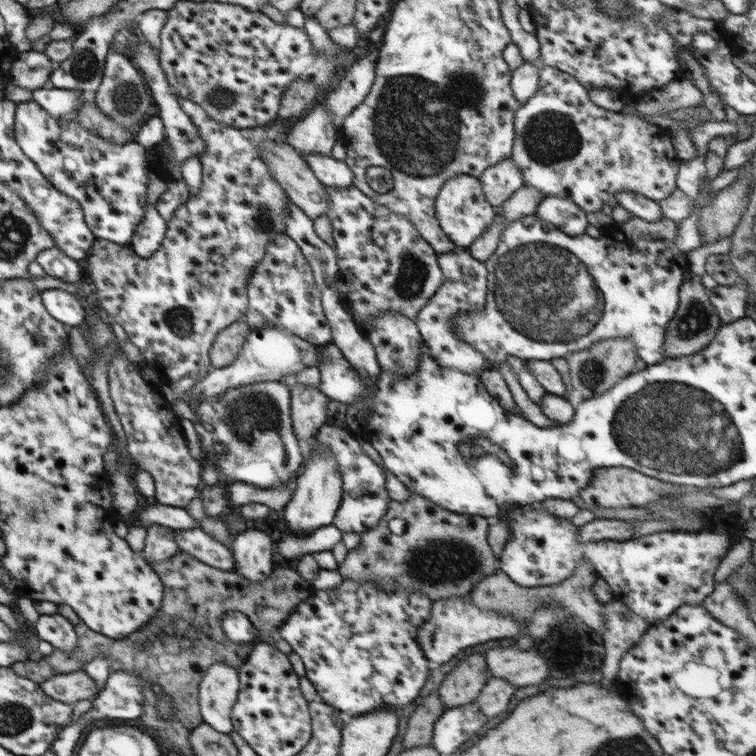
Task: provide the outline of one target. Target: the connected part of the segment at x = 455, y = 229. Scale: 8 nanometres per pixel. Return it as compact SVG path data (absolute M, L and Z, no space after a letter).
M456 175L448 179L440 189L435 202L435 215L442 230L457 246L469 247L482 236L488 225L494 221L496 209L484 198L480 179L470 175Z

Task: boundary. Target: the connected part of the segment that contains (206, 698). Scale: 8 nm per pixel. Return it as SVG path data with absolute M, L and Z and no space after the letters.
M217 662L207 669L200 685L200 710L203 722L229 735L233 731L232 707L236 703L240 681L238 669Z

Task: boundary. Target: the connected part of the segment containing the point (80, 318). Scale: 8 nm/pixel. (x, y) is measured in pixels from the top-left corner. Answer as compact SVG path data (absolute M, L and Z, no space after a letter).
M47 289L42 292L43 304L50 316L69 328L82 327L86 314L76 294L63 289Z

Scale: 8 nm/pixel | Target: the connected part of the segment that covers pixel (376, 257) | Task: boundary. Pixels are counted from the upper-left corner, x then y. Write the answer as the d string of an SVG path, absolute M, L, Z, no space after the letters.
M353 184L350 187L326 185L328 192L328 218L332 225L332 234L336 242L337 263L339 271L334 282L338 289L339 300L347 307L353 320L370 323L378 319L384 311L398 312L416 322L416 315L438 292L444 282L444 276L438 264L438 254L434 248L420 236L412 221L376 203Z

